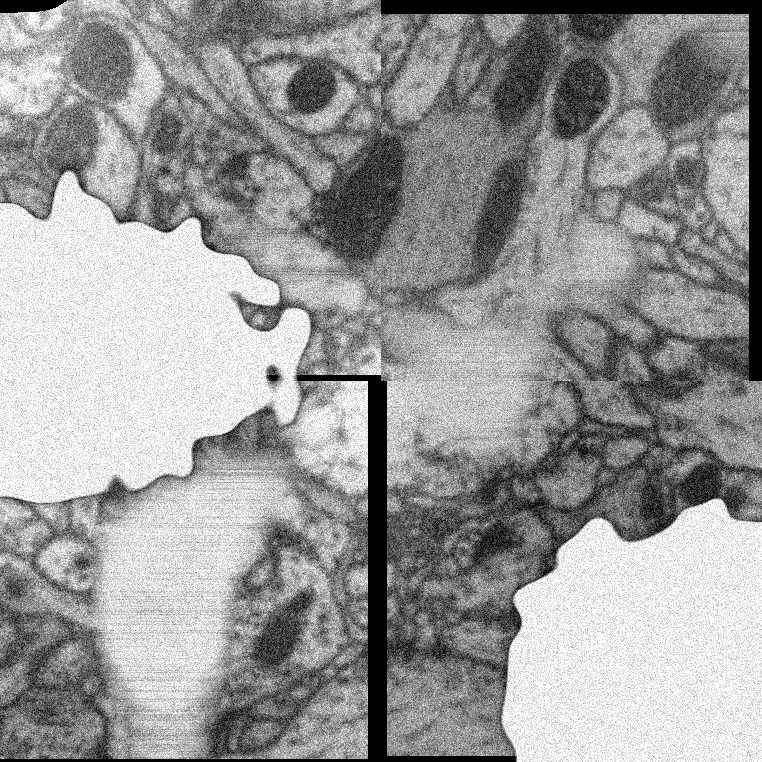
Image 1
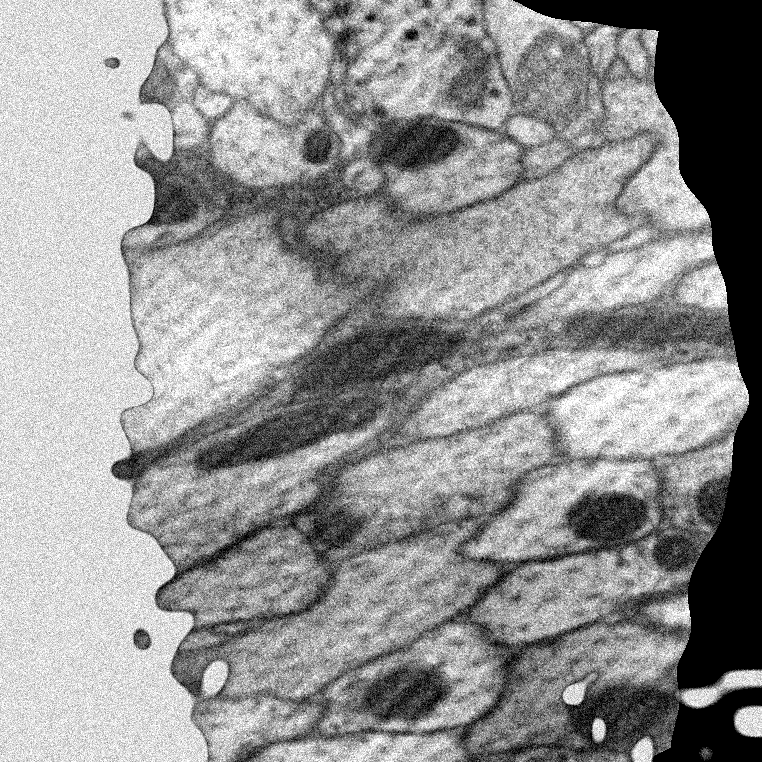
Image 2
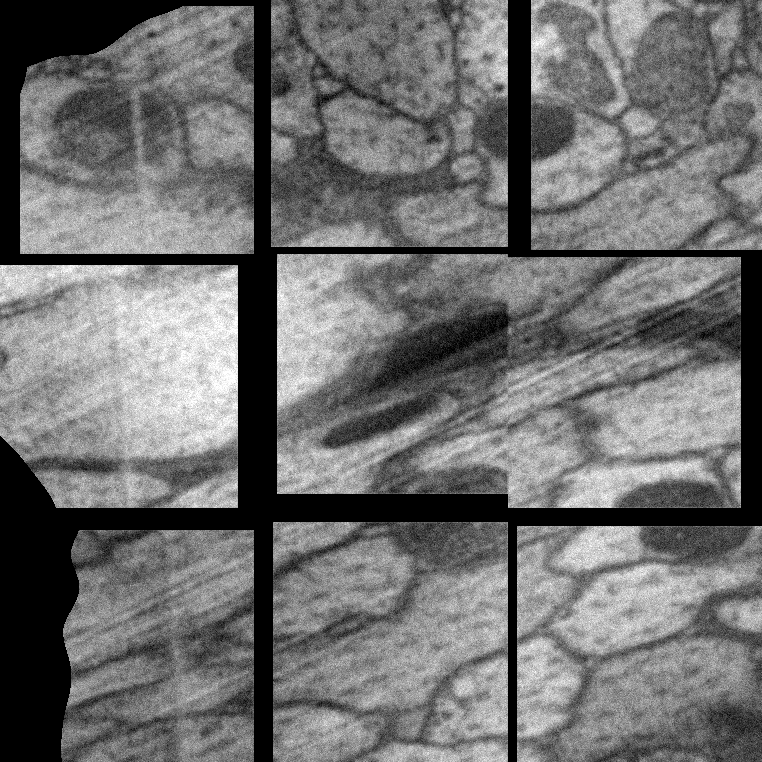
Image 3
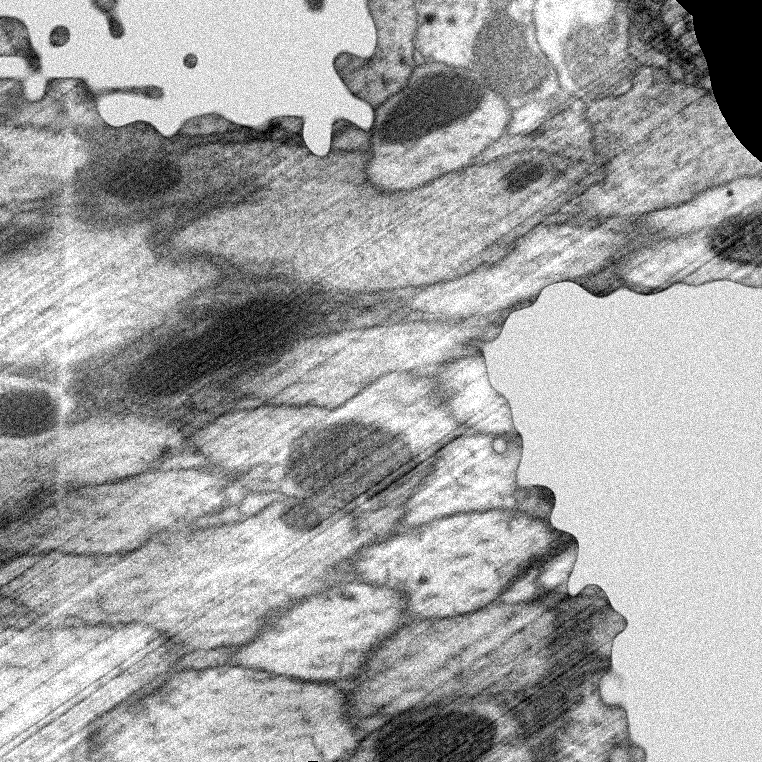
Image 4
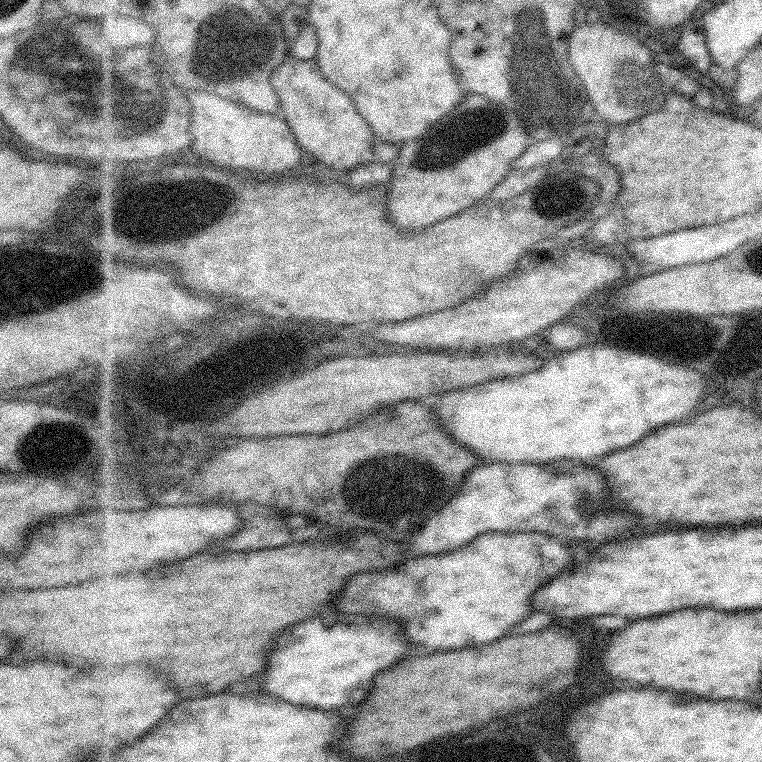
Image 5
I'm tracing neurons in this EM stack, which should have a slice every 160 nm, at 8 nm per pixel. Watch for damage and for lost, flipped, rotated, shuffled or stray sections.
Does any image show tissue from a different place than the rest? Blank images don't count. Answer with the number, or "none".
1

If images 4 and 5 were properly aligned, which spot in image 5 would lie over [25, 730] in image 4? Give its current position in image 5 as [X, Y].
[78, 761]

